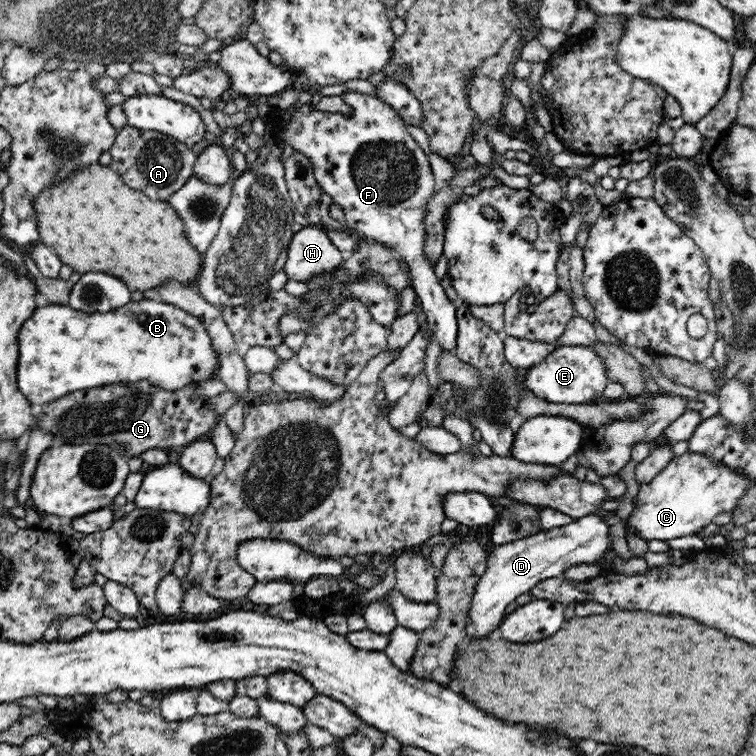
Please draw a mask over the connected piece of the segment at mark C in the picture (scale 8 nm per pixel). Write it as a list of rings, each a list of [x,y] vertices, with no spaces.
[[[686,451],[675,456],[672,462],[662,470],[652,482],[641,485],[636,506],[627,519],[628,526],[641,539],[668,541],[684,536],[697,536],[699,531],[722,512],[733,512],[738,500],[750,490],[754,481],[746,475],[716,463],[704,454]]]

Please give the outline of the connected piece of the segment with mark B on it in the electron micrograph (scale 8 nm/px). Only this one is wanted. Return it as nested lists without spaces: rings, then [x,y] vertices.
[[[143,298],[106,313],[86,314],[70,305],[50,304],[37,307],[18,330],[18,376],[20,393],[30,404],[46,404],[77,390],[94,389],[108,384],[145,380],[156,388],[178,392],[182,386],[198,385],[218,378],[220,361],[202,321],[177,306]]]

